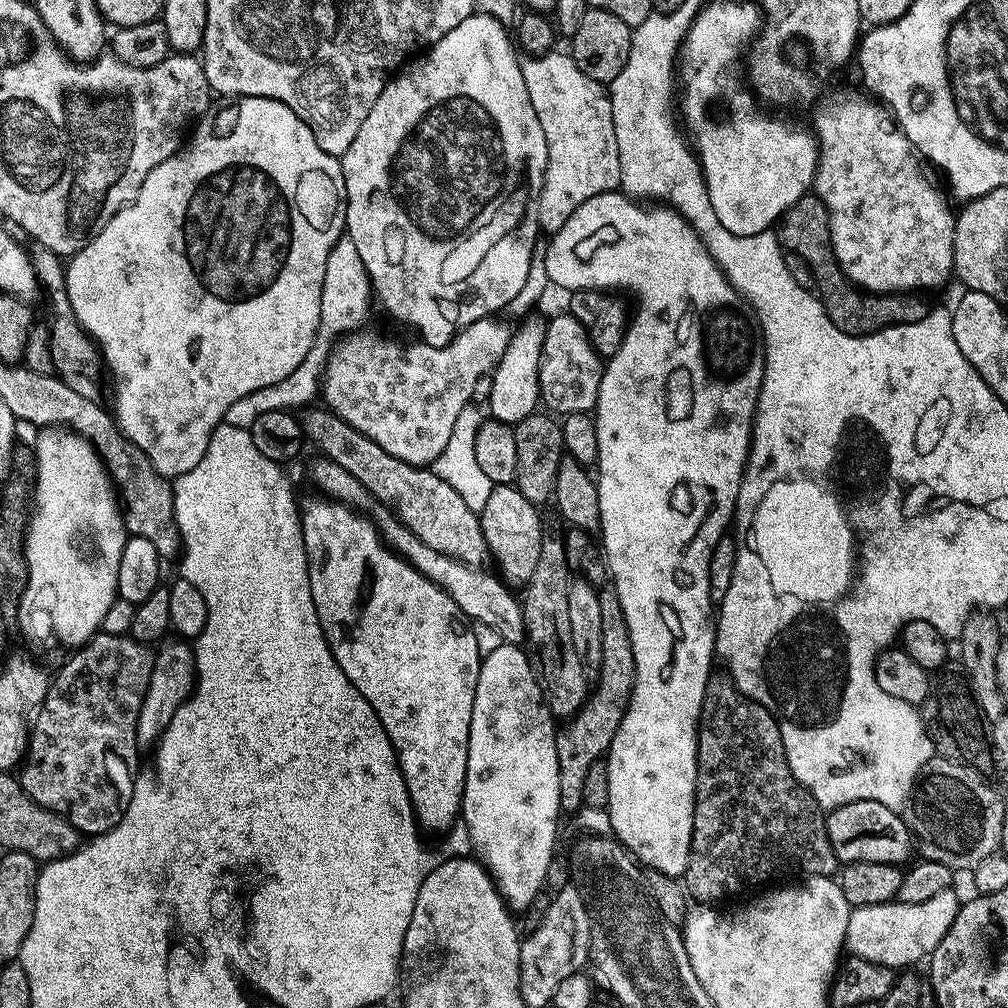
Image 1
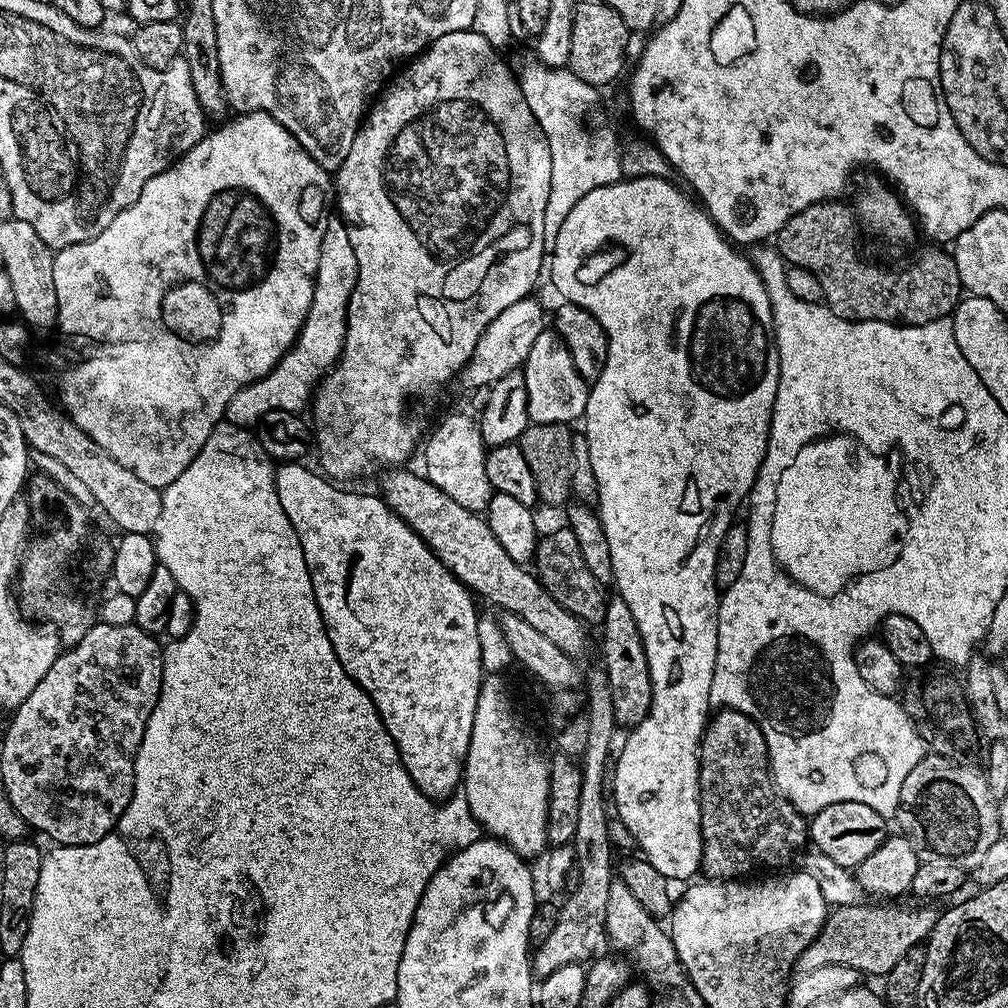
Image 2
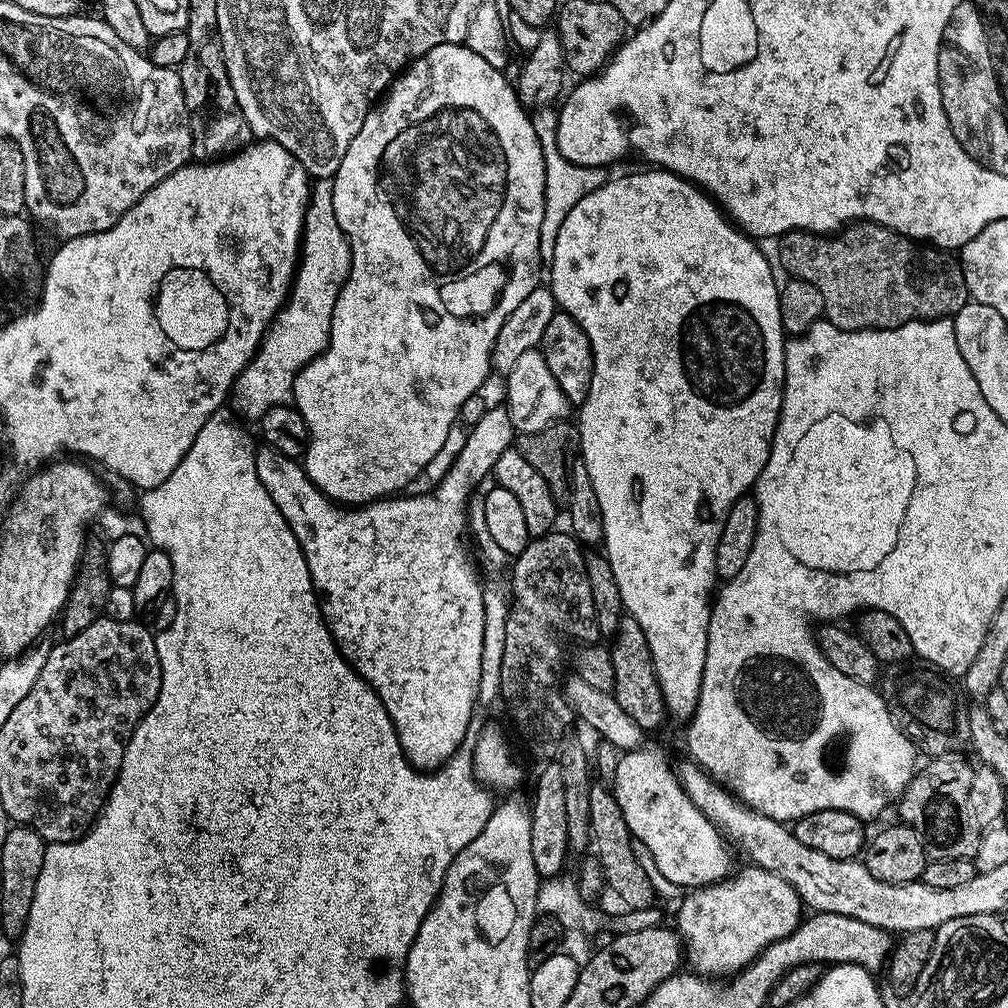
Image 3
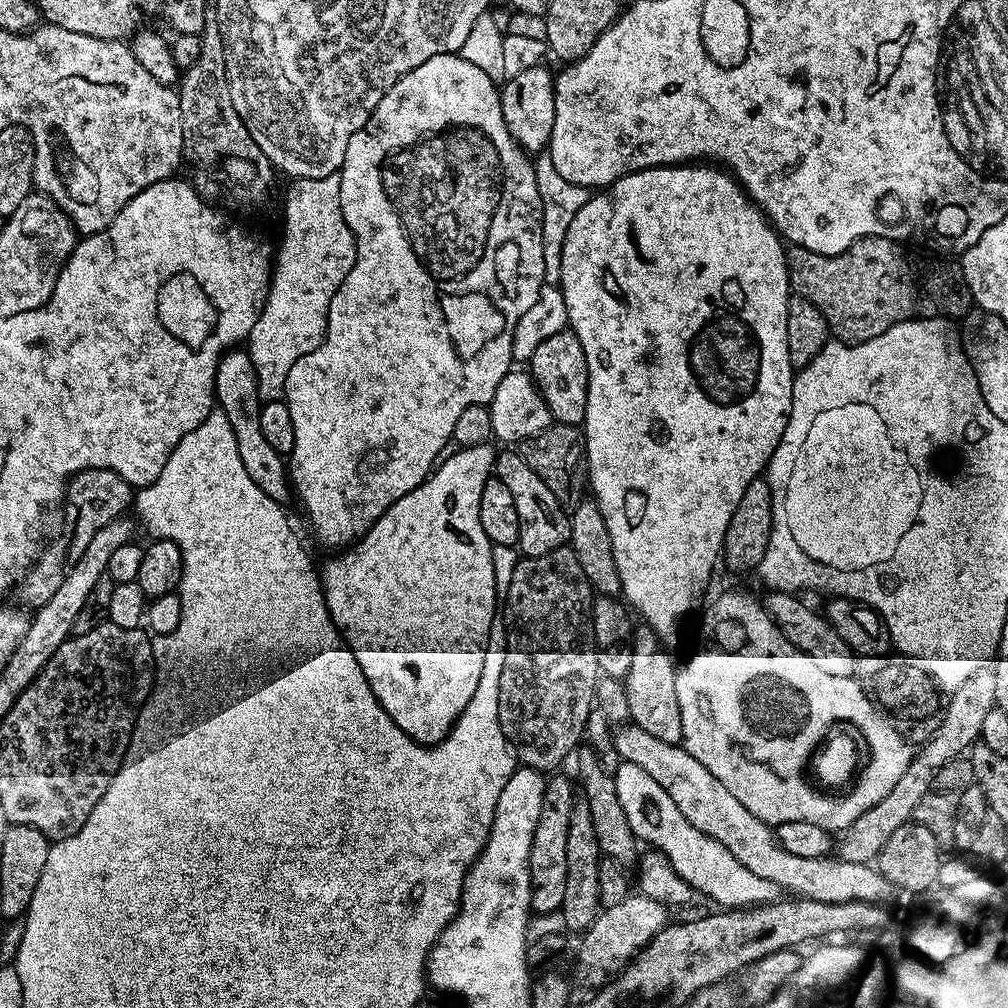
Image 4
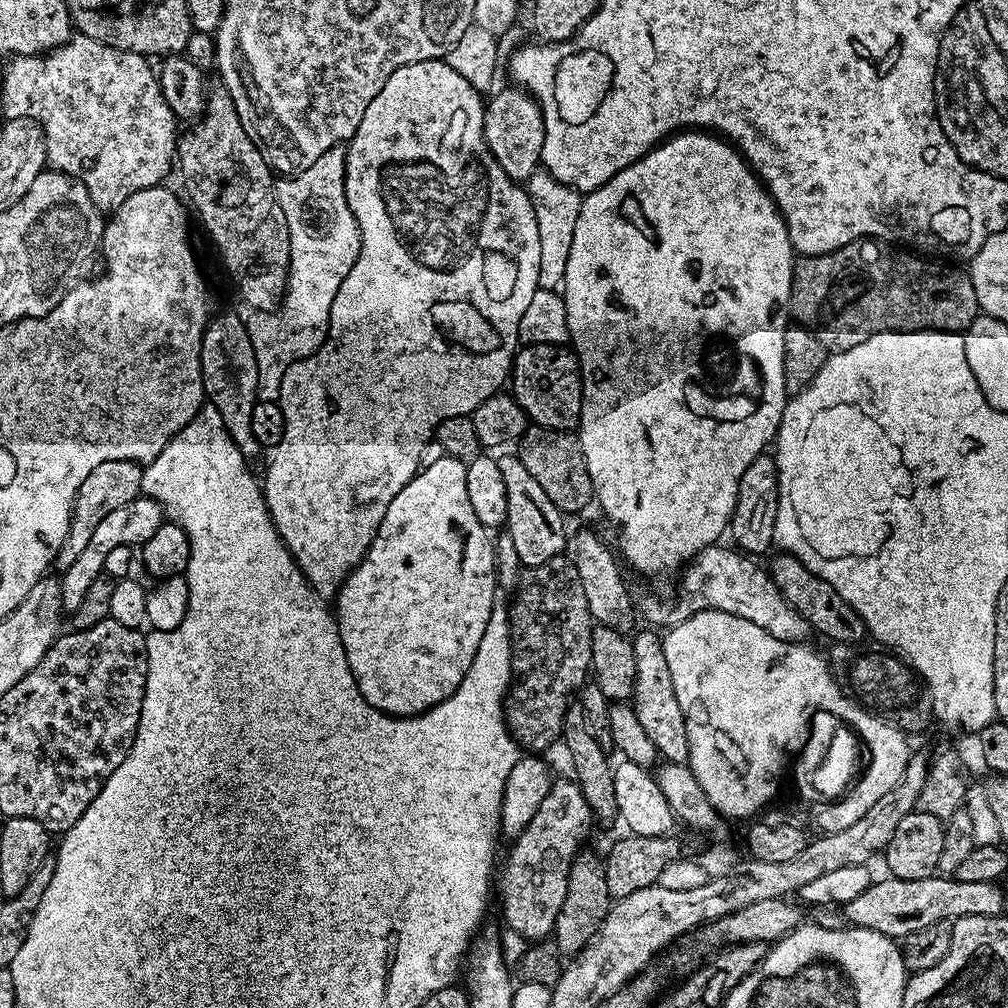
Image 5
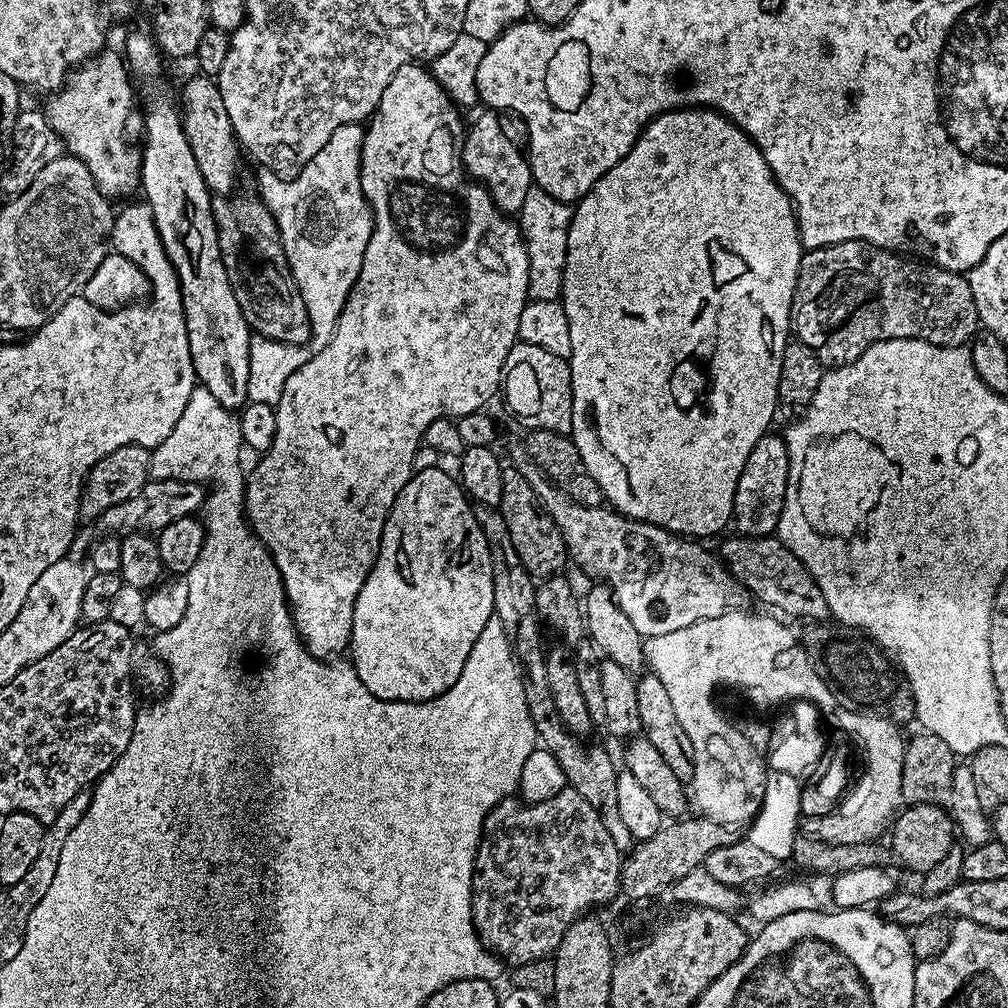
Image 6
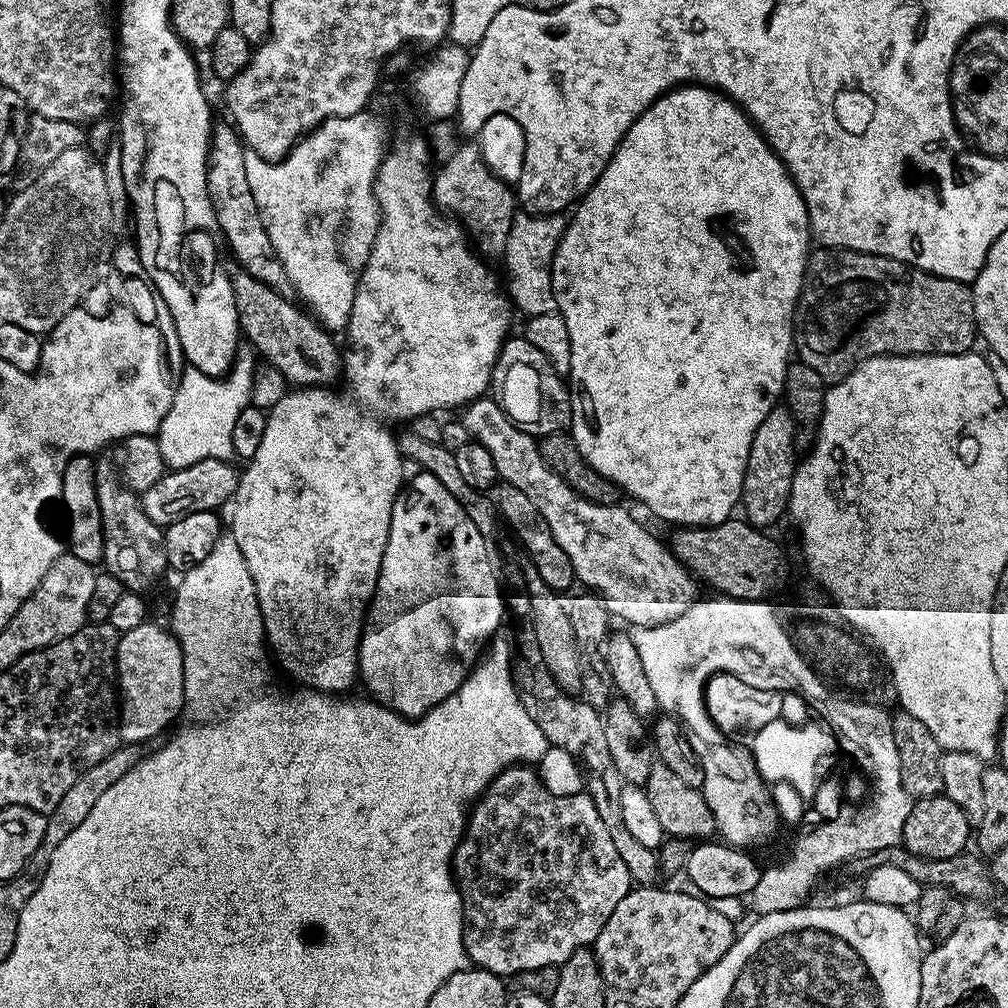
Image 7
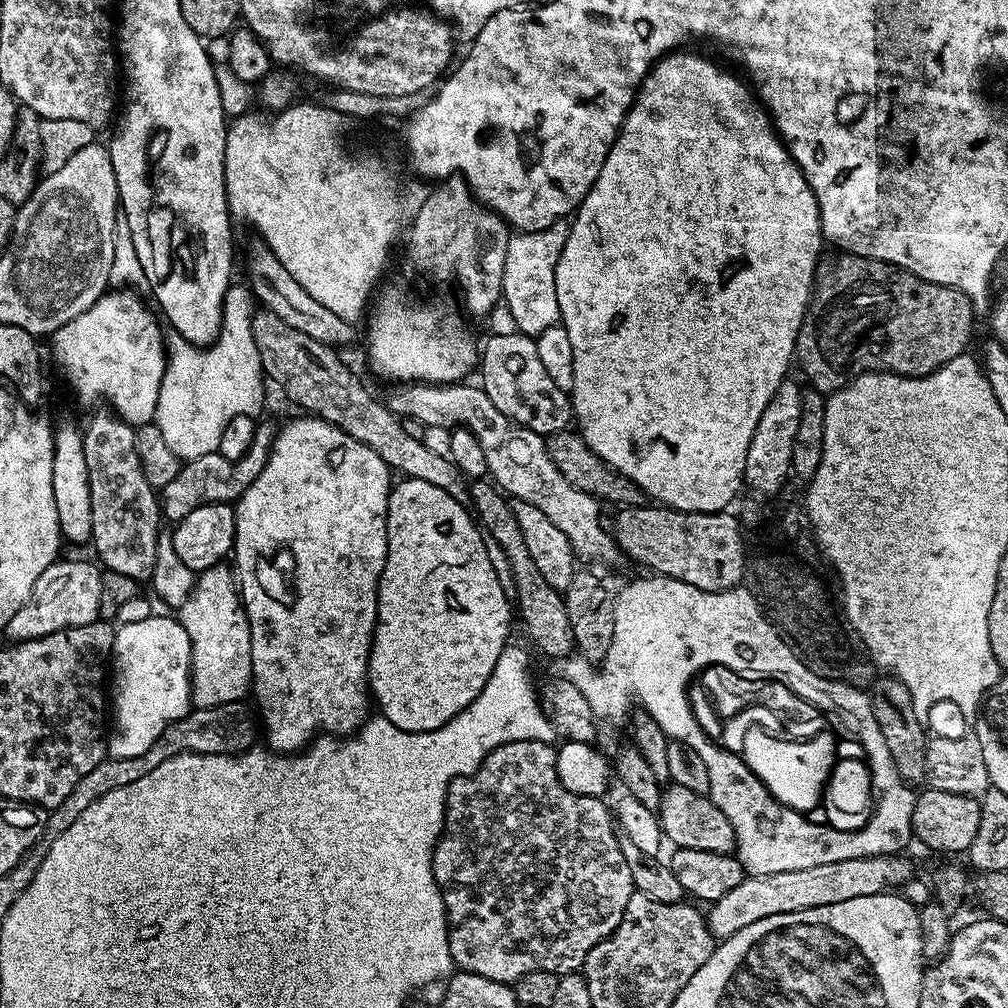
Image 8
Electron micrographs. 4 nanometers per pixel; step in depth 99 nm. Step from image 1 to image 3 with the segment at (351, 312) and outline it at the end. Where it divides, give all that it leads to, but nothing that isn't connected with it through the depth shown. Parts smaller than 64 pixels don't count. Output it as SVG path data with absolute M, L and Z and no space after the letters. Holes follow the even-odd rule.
M328 178L317 179L310 188L308 209L304 215L300 262L296 266L295 276L292 277L288 298L260 341L260 349L232 385L231 403L236 403L235 411L245 421L259 421L266 410L279 404L288 404L297 374L326 350L334 306L338 302L338 294L346 282L351 265L352 251L348 239L334 215L332 181Z

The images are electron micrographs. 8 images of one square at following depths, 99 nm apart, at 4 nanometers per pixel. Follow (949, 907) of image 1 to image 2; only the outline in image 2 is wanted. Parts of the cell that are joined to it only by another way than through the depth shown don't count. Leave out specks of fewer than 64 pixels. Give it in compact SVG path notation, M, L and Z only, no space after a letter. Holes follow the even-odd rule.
M857 902L854 904L841 904L833 907L828 914L828 921L822 926L820 933L802 950L802 954L796 959L795 967L800 972L815 970L818 966L826 966L827 963L841 963L842 966L853 967L862 974L868 972L872 976L887 977L888 971L906 954L906 950L921 947L927 941L929 934L936 925L937 909L932 906L920 906L924 908L879 908L876 902Z

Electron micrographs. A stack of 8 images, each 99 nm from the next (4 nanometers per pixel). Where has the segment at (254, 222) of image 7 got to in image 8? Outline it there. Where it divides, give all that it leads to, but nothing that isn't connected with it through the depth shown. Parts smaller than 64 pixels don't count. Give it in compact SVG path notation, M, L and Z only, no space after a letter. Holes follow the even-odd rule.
M255 243L248 248L248 280L246 279L247 287L251 288L253 297L267 311L278 314L278 318L282 318L286 326L307 334L308 337L314 338L314 342L322 342L337 350L344 350L347 344L354 343L357 325L346 318L338 318L338 314L326 310L322 302L310 298L310 294L306 294L306 290L302 290L302 286L294 282L294 274L290 274L290 270L286 270L286 266L278 262L278 258L268 249L267 244Z

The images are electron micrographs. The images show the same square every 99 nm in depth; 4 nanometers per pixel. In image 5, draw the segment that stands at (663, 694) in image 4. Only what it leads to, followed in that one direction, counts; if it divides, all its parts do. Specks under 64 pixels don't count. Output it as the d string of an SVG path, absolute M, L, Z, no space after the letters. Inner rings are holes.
M639 632L631 637L636 667L636 685L630 701L631 706L638 714L642 730L646 730L650 742L654 742L657 757L670 764L687 764L690 738L686 734L682 706L678 706L678 694L674 694L674 678L670 678L670 665L666 662L666 650L661 633Z

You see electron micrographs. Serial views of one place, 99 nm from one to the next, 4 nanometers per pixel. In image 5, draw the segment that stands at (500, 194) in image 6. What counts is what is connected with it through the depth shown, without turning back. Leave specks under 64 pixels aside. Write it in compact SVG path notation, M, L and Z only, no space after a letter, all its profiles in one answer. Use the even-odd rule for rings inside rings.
M520 86L511 87L501 87L491 97L493 100L487 101L484 110L484 137L498 166L506 170L509 178L517 182L527 182L530 174L537 172L542 164L540 155L544 141L544 115L531 92Z

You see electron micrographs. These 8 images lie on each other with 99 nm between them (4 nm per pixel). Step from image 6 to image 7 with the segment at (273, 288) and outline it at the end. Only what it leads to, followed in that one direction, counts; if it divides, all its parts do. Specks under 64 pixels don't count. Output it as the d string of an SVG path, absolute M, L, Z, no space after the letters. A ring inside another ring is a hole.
M243 270L231 273L232 289L234 290L234 302L240 315L240 331L243 339L261 357L265 356L267 363L276 371L284 375L285 381L289 385L301 388L314 388L317 386L328 386L332 379L339 377L342 372L342 352L334 341L333 333L321 326L307 311L299 312L294 305L288 301L281 293L275 292L270 286L255 280L249 272Z

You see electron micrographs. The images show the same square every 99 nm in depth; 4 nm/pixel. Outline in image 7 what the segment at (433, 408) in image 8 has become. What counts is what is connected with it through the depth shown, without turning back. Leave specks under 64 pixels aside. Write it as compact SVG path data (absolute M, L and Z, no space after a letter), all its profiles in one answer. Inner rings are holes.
M481 398L473 400L471 404L467 405L467 407L463 409L463 412L462 419L469 437L471 437L471 439L477 444L484 446L486 450L490 452L490 457L494 460L494 466L497 467L499 479L510 486L518 486L518 490L522 490L522 494L526 494L526 498L530 498L530 502L534 502L534 506L537 508L538 514L542 514L542 518L546 518L546 526L550 526L550 534L554 534L554 539L558 541L558 546L562 546L562 550L565 552L566 558L570 558L570 566L574 570L577 581L579 581L581 585L584 583L585 586L588 587L585 589L591 590L595 595L599 596L600 599L604 601L605 606L613 617L621 616L626 623L632 624L631 626L635 626L636 628L653 628L654 626L665 624L674 618L678 618L686 611L686 609L688 609L688 607L691 606L691 604L696 603L698 599L698 593L696 593L696 588L698 589L698 581L696 577L688 571L685 564L682 563L675 554L673 554L671 547L669 547L665 541L663 544L663 542L660 541L650 529L643 528L643 526L640 525L626 509L624 509L624 506L621 506L620 504L595 504L594 502L590 502L586 498L582 498L577 494L576 491L574 491L574 489L572 489L571 486L569 486L567 482L564 481L563 478L561 478L558 473L556 473L555 470L553 470L544 461L543 456L540 453L540 445L537 437L531 436L529 432L524 432L520 428L517 428L516 423L506 415L503 408L496 403L495 399Z

